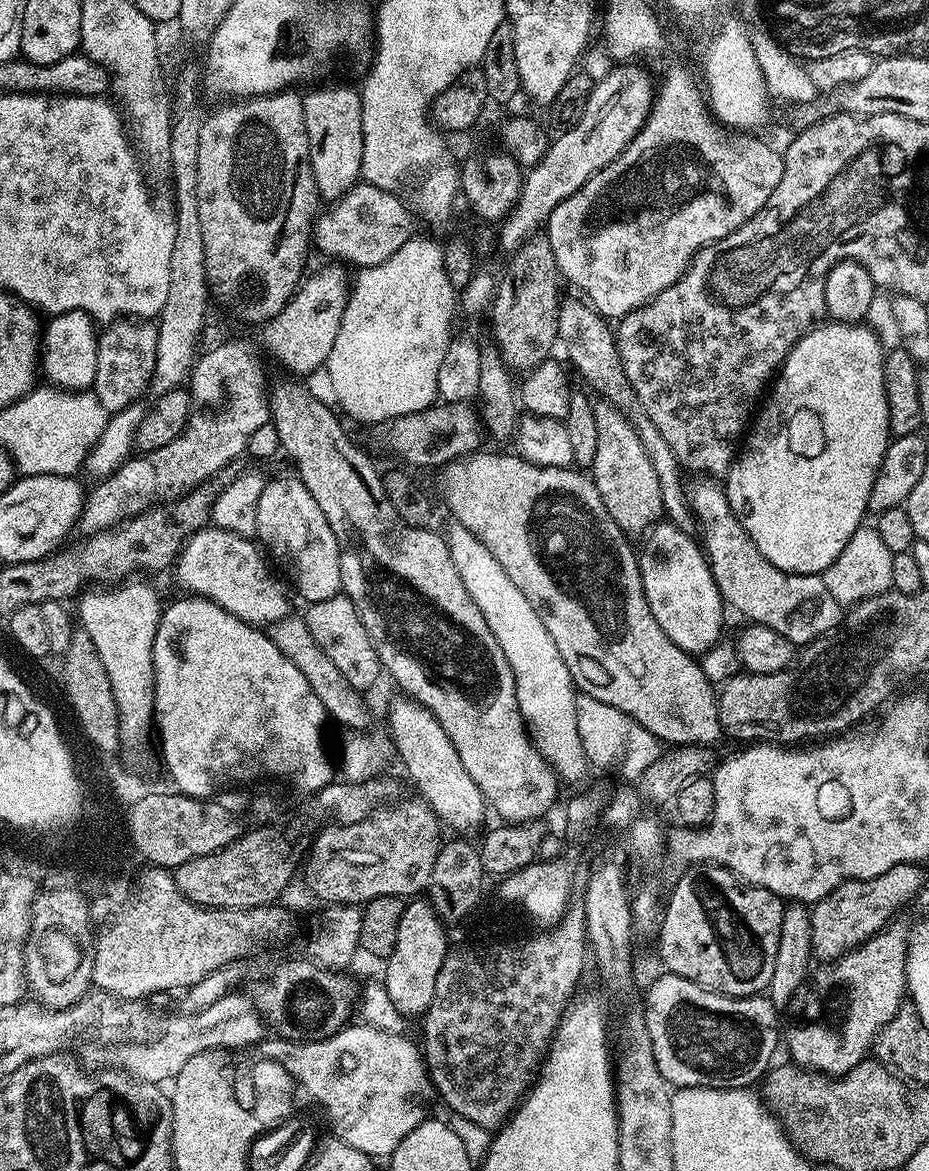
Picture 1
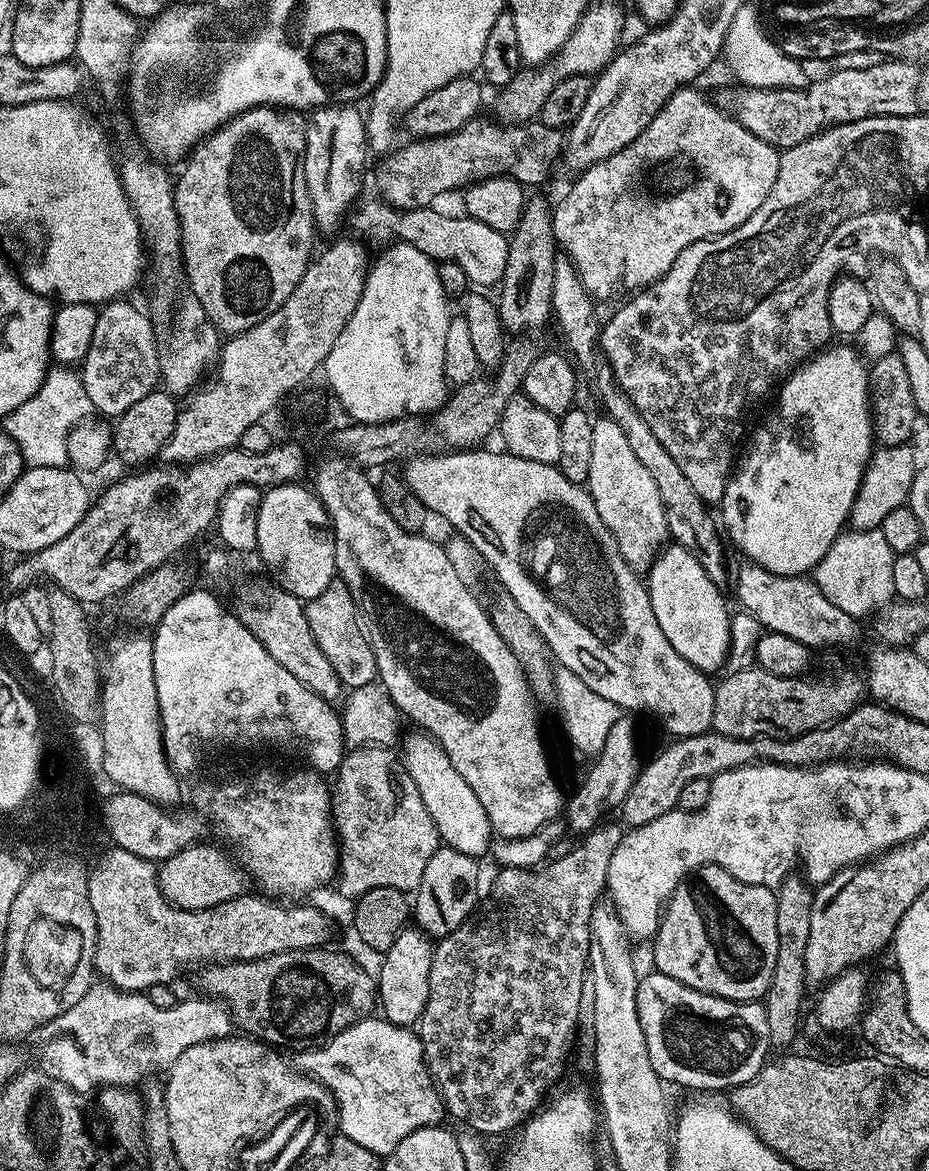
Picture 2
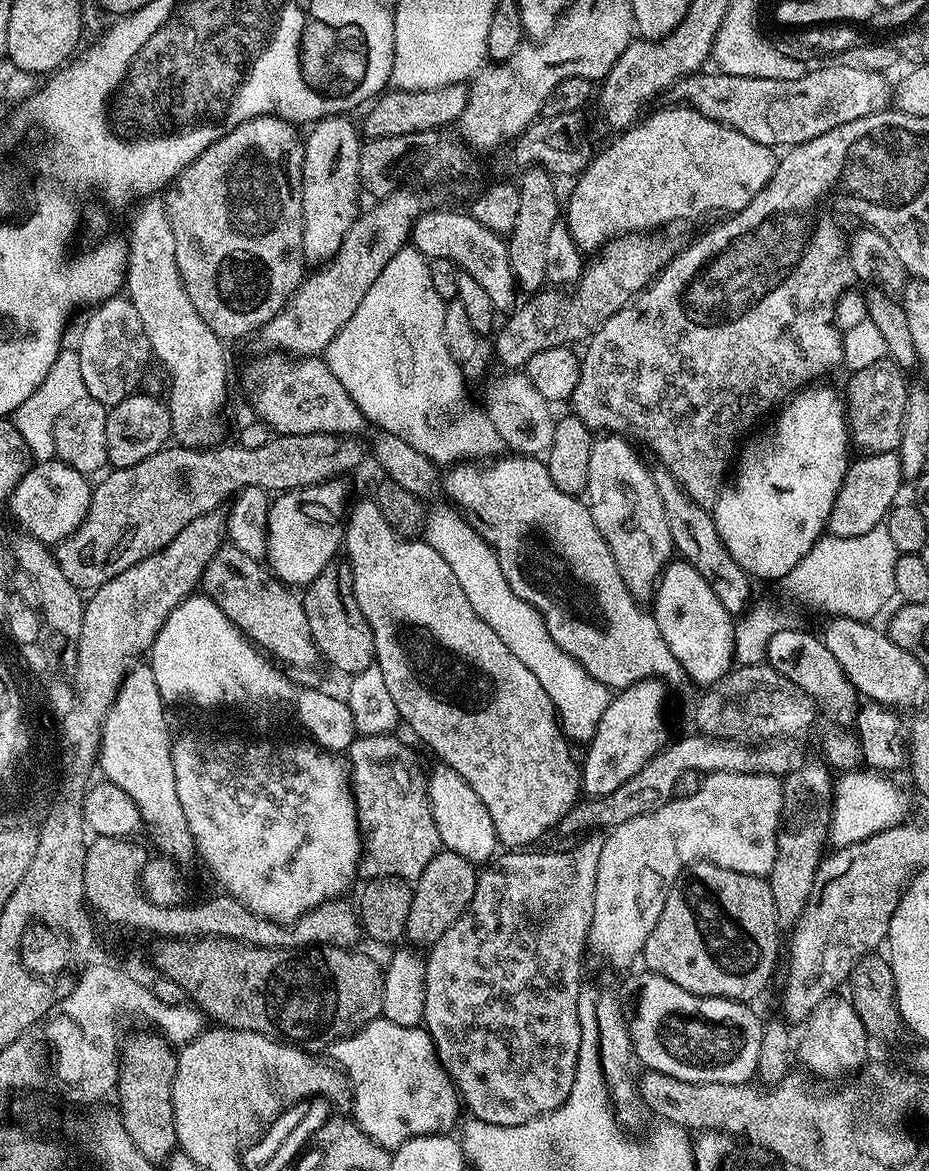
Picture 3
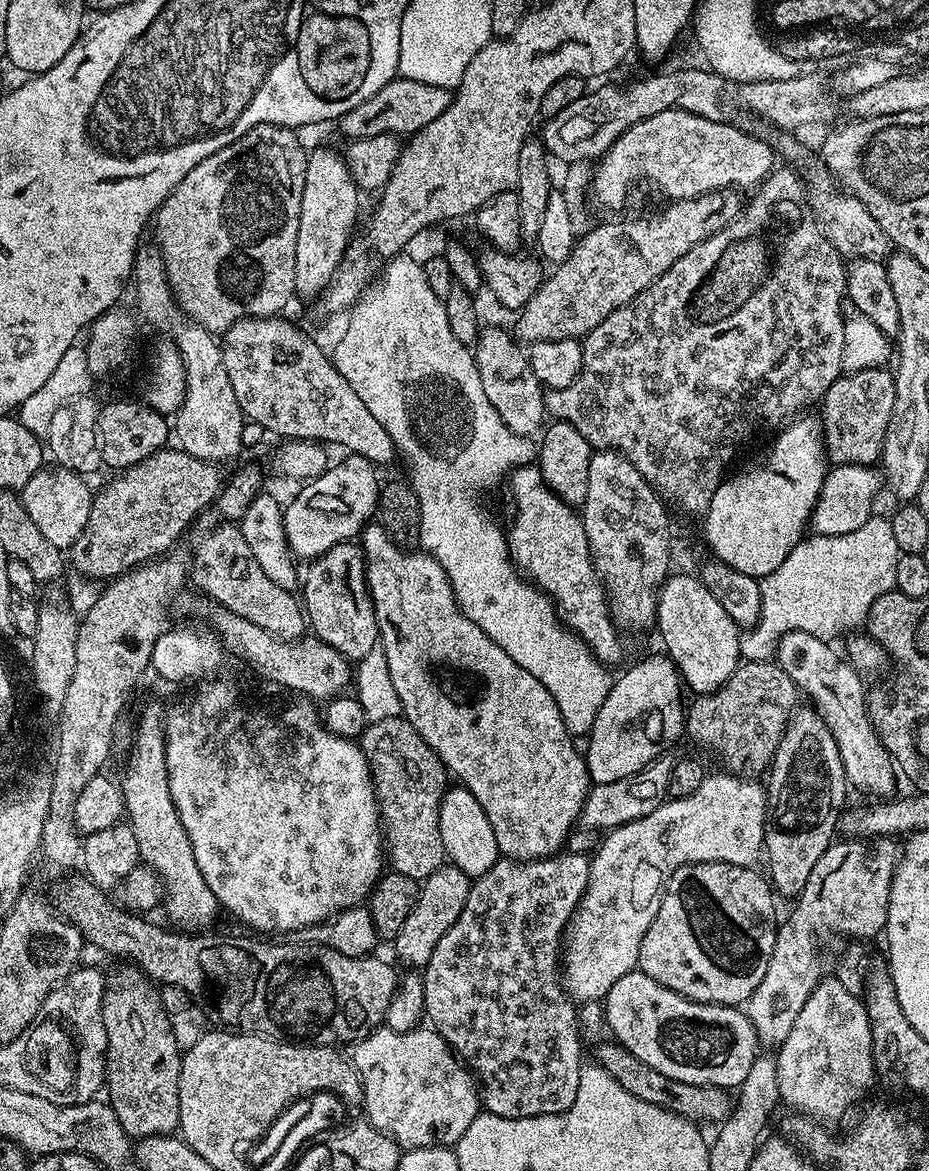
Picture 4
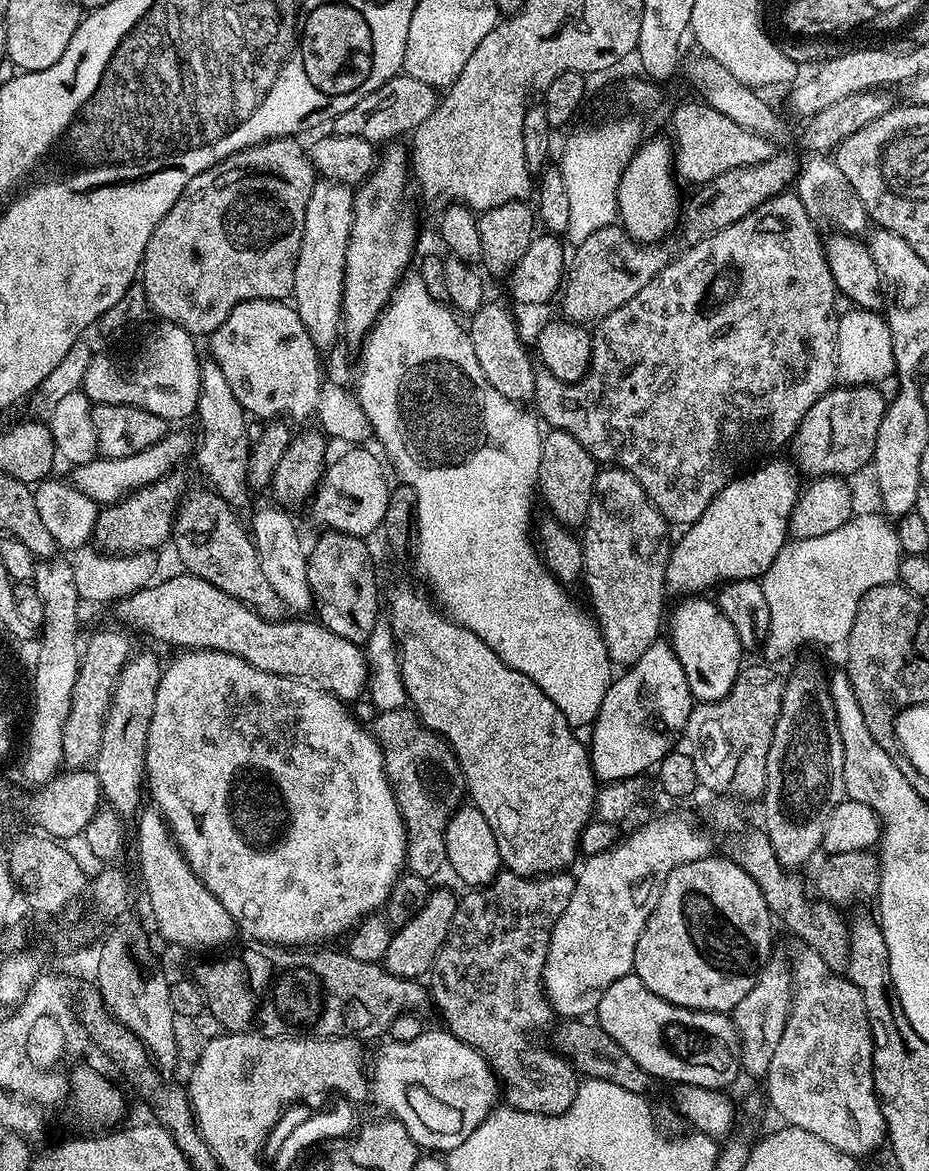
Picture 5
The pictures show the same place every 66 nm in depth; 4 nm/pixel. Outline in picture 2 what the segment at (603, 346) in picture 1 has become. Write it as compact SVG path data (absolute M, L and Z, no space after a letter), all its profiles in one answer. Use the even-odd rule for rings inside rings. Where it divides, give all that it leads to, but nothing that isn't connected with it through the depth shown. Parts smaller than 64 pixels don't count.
M557 255L554 262L554 286L552 287L552 316L554 324L560 327L560 336L564 339L563 347L570 353L575 367L582 373L582 380L592 387L594 395L600 399L600 404L605 408L607 415L622 426L622 434L626 434L626 442L630 442L638 462L646 466L646 470L654 477L658 486L658 494L662 497L662 510L666 510L666 526L668 535L675 543L682 545L698 562L702 562L702 570L710 574L710 582L724 586L730 580L730 568L724 565L724 552L720 549L720 540L716 537L718 532L718 520L710 513L709 505L705 504L703 498L690 486L686 474L682 474L678 462L670 458L670 450L654 438L654 430L646 426L646 422L638 414L638 410L628 401L624 391L616 385L612 379L608 362L604 353L598 347L600 338L601 321L596 321L596 308L593 297L589 296L584 289L584 283L580 281L580 273L577 272L575 264L567 256ZM593 304L593 305L592 305ZM568 348L569 349L568 349ZM572 351L572 352L571 352ZM584 371L584 372L583 372Z

